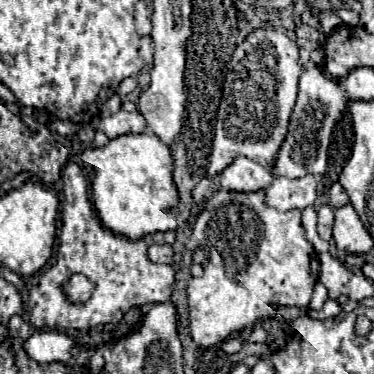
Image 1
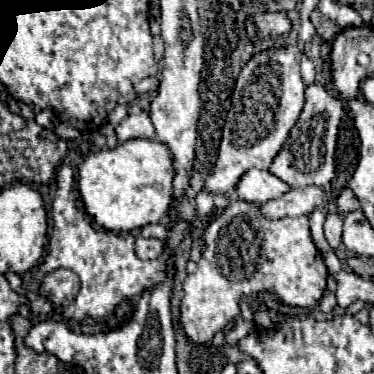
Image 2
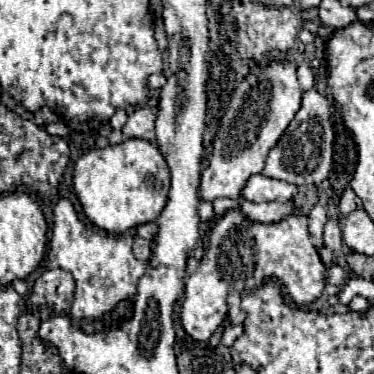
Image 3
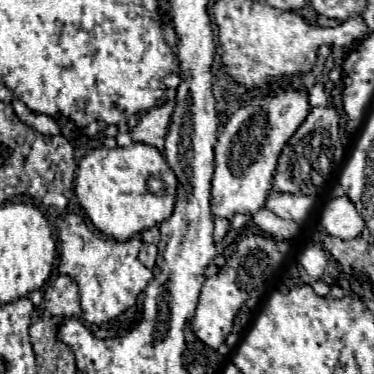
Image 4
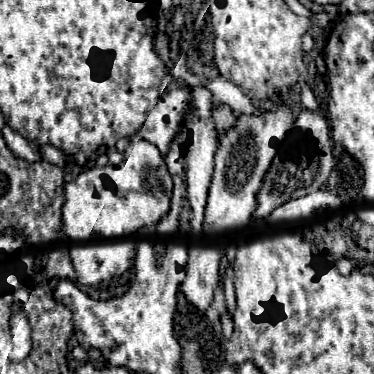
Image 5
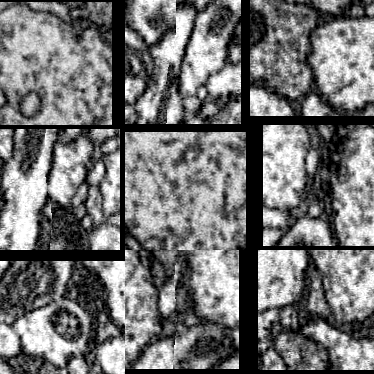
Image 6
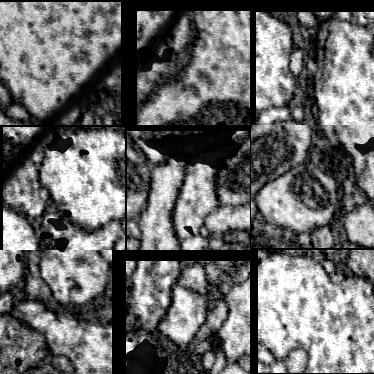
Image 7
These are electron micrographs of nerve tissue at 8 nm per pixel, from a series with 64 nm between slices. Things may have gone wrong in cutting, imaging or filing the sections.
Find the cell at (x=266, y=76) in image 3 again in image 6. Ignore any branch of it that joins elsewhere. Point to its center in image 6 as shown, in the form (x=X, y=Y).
(x=207, y=54)

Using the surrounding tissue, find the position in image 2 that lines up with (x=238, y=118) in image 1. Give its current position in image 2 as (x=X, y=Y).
(x=247, y=124)

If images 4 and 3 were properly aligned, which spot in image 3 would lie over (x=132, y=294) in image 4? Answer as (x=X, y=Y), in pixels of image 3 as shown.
(x=123, y=288)

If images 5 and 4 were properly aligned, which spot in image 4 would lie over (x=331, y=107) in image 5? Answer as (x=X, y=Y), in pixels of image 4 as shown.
(x=339, y=108)

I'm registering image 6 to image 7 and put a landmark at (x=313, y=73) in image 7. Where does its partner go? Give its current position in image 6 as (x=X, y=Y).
(x=327, y=177)

